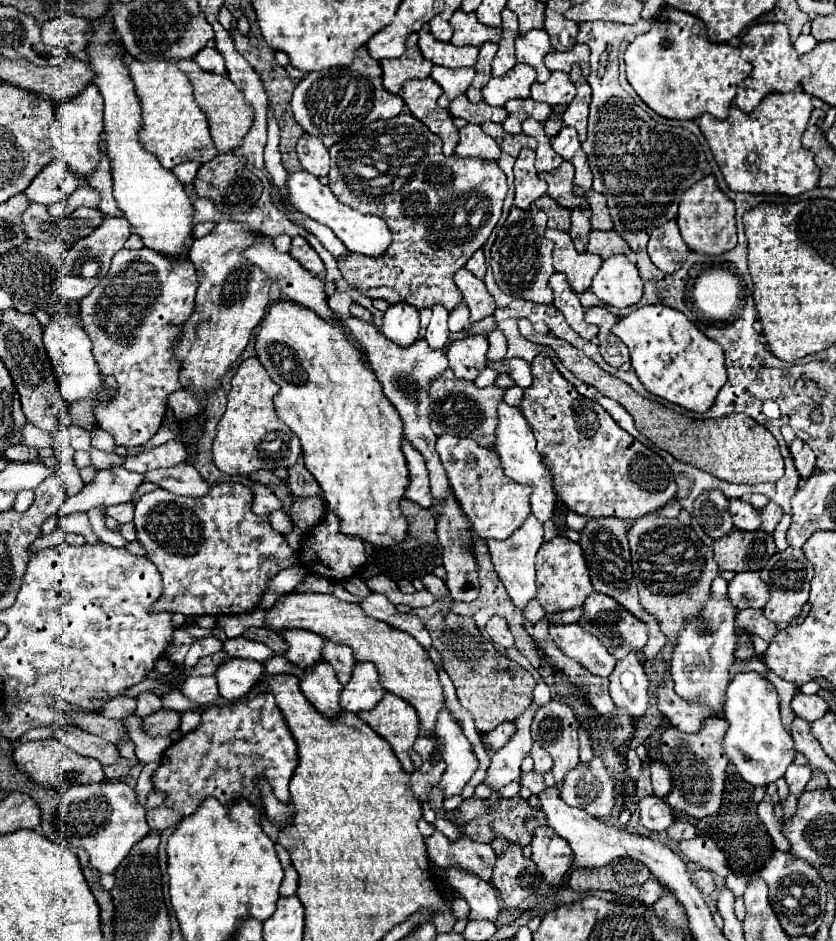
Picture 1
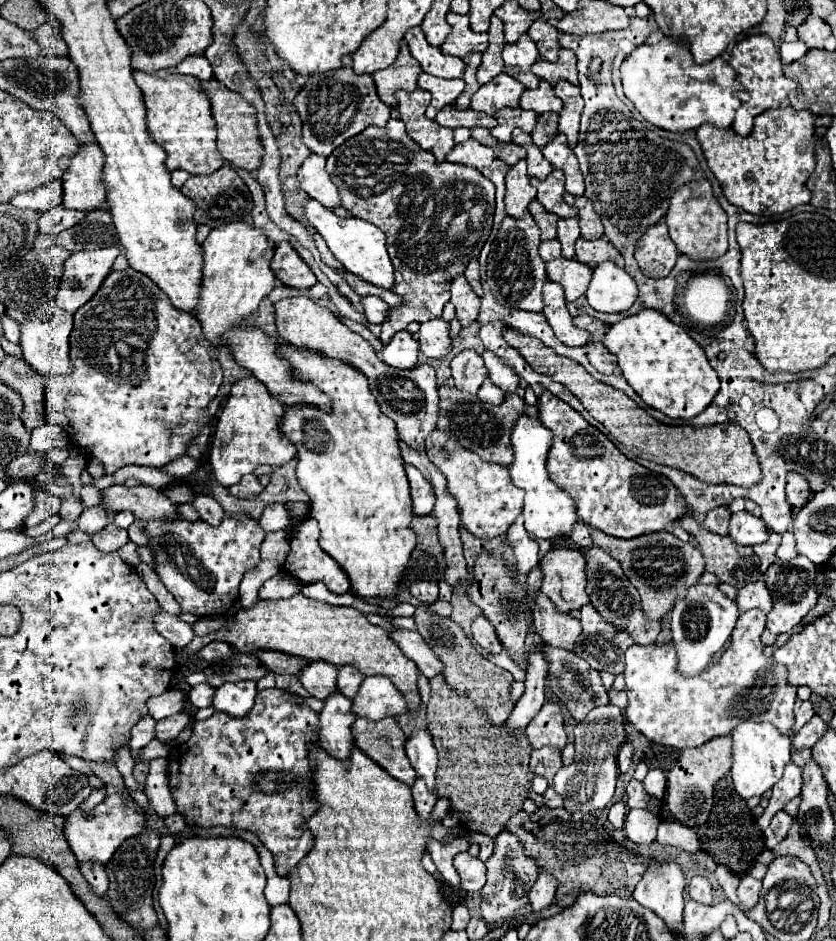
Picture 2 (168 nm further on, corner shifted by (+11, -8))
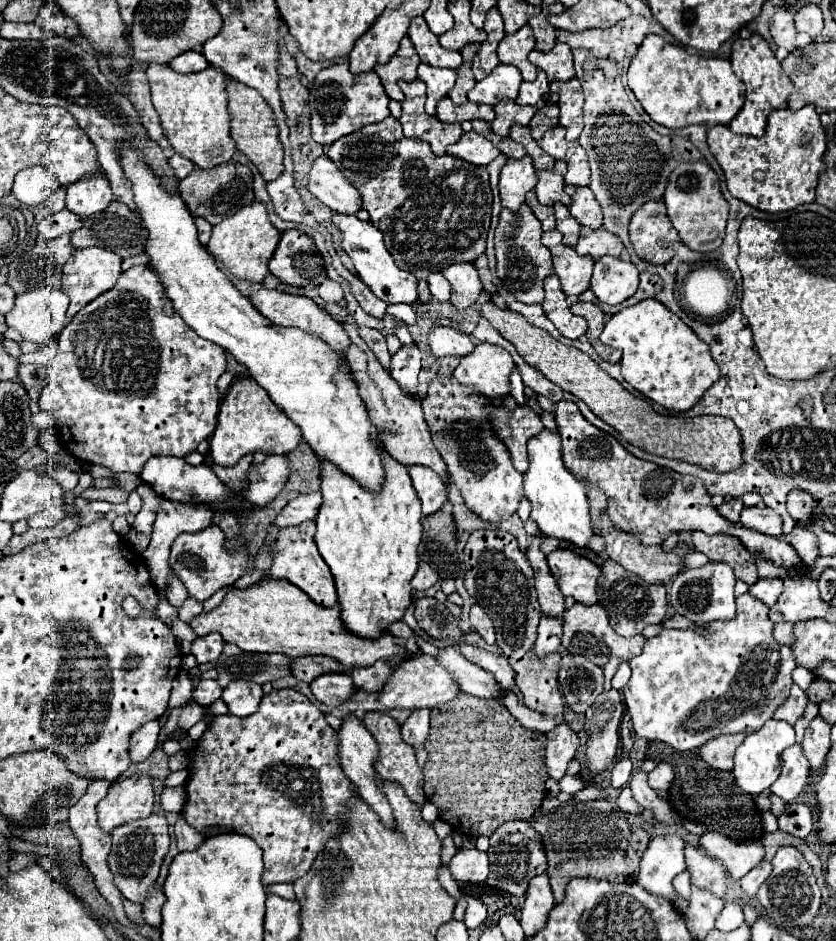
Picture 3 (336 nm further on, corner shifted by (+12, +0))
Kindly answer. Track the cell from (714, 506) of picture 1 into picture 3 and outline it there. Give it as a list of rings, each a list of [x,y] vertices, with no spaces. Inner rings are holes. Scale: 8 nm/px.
[[[730,499],[730,501],[726,501],[726,503],[722,503],[722,505],[716,507],[716,511],[722,517],[726,517],[730,523],[738,523],[738,517],[740,517],[742,509],[744,509],[744,505],[742,505],[740,499]]]

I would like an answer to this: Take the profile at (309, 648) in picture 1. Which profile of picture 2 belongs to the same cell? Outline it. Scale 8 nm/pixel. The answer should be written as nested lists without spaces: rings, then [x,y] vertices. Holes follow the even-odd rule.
[[[311,661],[307,667],[301,669],[299,675],[303,687],[315,699],[327,699],[331,691],[337,691],[337,667],[325,661]]]

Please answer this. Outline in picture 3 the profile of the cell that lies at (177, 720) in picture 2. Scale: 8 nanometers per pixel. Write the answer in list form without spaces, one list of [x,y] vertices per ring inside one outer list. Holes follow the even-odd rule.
[[[188,703],[188,705],[184,705],[182,707],[182,713],[180,713],[180,717],[178,717],[178,727],[180,729],[184,729],[184,731],[188,731],[194,723],[198,723],[200,719],[204,717],[204,709],[198,705],[198,703]]]

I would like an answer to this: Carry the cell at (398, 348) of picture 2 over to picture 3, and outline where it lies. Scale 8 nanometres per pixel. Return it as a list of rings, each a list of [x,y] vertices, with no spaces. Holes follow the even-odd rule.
[[[416,343],[412,345],[402,345],[394,355],[392,355],[392,365],[390,365],[390,375],[400,383],[400,387],[408,395],[418,393],[418,371],[420,371],[420,359],[422,353]]]

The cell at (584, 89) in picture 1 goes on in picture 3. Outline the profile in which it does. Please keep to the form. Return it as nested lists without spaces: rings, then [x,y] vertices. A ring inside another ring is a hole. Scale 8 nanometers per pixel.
[[[576,77],[570,81],[558,81],[550,83],[550,89],[560,95],[558,107],[560,107],[560,125],[566,129],[566,139],[576,141],[582,133],[582,103],[584,95],[580,89],[580,83]]]

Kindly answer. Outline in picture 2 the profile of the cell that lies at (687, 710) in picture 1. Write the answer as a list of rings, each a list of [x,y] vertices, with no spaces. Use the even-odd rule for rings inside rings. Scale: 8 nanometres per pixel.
[[[751,609],[741,613],[733,633],[731,643],[721,655],[717,663],[709,663],[697,677],[683,677],[677,671],[677,655],[675,645],[669,641],[665,645],[631,645],[625,653],[625,681],[627,681],[627,697],[629,705],[625,709],[625,719],[631,723],[639,733],[643,733],[649,741],[685,749],[685,747],[701,747],[703,743],[731,735],[731,731],[741,723],[741,719],[755,719],[755,721],[769,721],[781,733],[793,737],[793,703],[797,699],[797,687],[787,683],[787,669],[775,663],[771,657],[763,655],[765,645],[761,643],[761,633],[765,631],[765,613],[759,609]]]

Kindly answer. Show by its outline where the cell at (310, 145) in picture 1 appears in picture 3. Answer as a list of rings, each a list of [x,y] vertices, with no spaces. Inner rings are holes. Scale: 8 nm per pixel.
[[[320,155],[312,163],[308,191],[336,213],[352,215],[362,207],[358,191],[344,179],[344,175],[326,155]]]

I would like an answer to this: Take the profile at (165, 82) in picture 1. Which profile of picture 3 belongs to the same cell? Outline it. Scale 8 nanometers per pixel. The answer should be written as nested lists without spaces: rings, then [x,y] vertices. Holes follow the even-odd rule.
[[[150,63],[146,69],[152,103],[160,115],[160,125],[168,143],[174,151],[200,169],[212,169],[216,165],[228,163],[236,153],[234,141],[230,139],[230,115],[228,115],[228,99],[226,99],[226,75],[216,69],[208,67],[198,73],[176,73],[168,65]]]

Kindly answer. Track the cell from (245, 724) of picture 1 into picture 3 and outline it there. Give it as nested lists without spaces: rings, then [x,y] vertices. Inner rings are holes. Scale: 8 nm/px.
[[[272,689],[272,693],[262,697],[258,711],[248,715],[248,717],[214,715],[214,719],[210,721],[208,729],[204,731],[204,735],[198,741],[194,741],[194,745],[186,751],[186,755],[188,755],[188,769],[190,769],[190,773],[188,773],[188,779],[186,779],[186,805],[182,809],[184,819],[198,831],[204,831],[206,827],[212,827],[212,825],[220,825],[220,827],[226,827],[228,831],[244,833],[244,835],[252,837],[264,851],[264,875],[262,875],[262,883],[264,885],[270,885],[270,883],[292,883],[294,879],[302,877],[312,867],[312,863],[314,863],[318,851],[322,851],[324,843],[332,835],[336,835],[340,831],[340,827],[338,827],[340,805],[354,793],[354,785],[344,775],[344,771],[342,771],[342,767],[338,763],[336,731],[326,723],[324,713],[304,693],[300,693],[296,689]]]

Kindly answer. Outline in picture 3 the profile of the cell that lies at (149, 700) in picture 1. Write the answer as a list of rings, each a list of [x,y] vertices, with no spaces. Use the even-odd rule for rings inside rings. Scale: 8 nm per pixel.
[[[158,721],[144,723],[144,727],[134,731],[134,735],[130,739],[130,755],[132,755],[134,763],[144,761],[156,749],[158,731],[160,731],[160,723]]]

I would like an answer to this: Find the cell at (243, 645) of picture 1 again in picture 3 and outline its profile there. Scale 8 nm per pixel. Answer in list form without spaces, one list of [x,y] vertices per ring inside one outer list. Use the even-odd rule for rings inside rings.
[[[208,633],[204,637],[196,637],[190,645],[190,653],[196,657],[196,663],[208,663],[218,659],[218,655],[222,653],[224,647],[224,639],[218,633]]]

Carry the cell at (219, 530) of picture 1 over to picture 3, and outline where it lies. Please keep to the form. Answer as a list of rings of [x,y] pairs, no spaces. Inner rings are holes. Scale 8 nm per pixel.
[[[212,523],[196,533],[182,533],[176,537],[170,549],[170,567],[174,575],[186,585],[188,595],[196,601],[206,601],[222,587],[230,587],[236,579],[240,579],[248,569],[248,547],[240,545],[234,551],[226,547],[226,537],[222,529]]]

